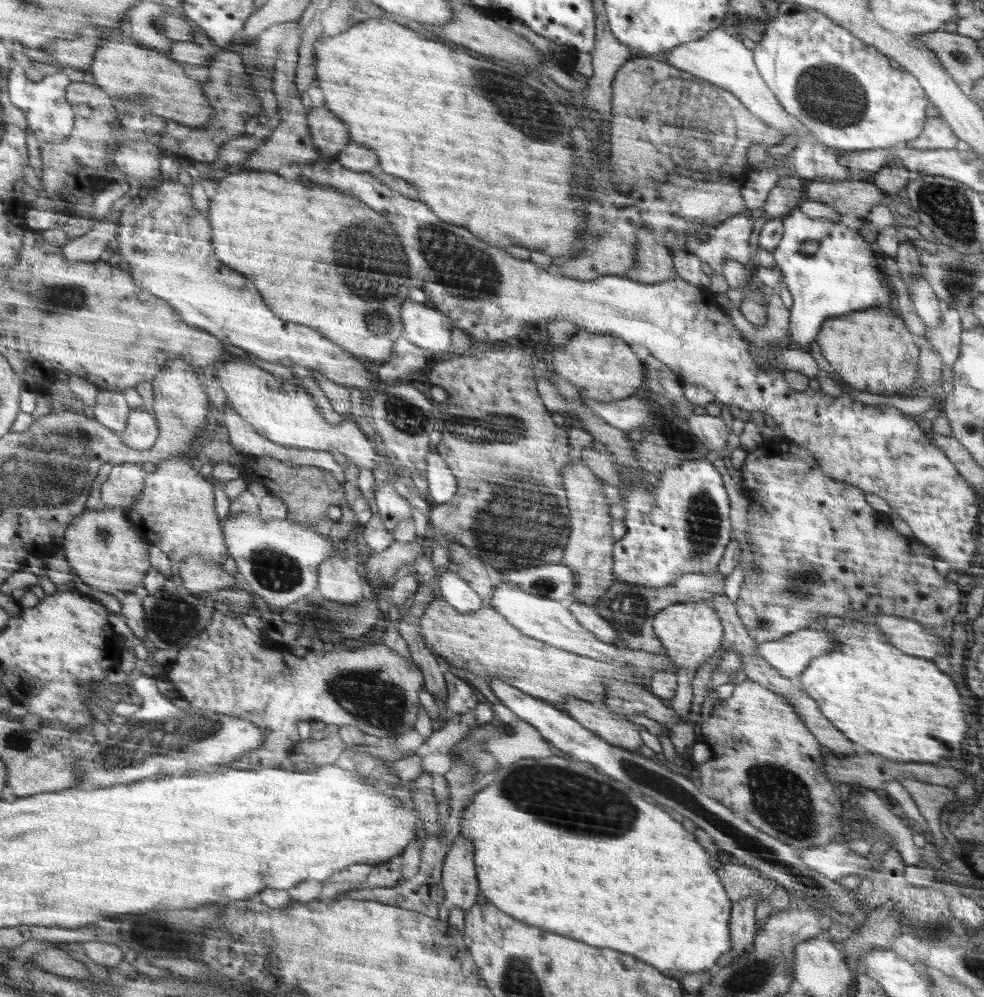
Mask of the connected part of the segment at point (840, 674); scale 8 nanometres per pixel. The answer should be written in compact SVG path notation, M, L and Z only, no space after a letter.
M851 620L835 621L832 624L832 639L836 641L836 648L832 652L815 659L794 682L817 702L820 712L840 732L853 743L859 744L861 751L876 753L892 760L902 760L902 762L940 762L940 760L946 760L946 758L960 756L960 744L966 738L968 722L966 722L966 712L962 708L962 696L960 696L960 692L958 692L958 688L956 688L956 684L954 684L954 680L952 680L949 674L938 669L937 665L931 660L924 660L924 658L902 652L896 645L892 645L886 640L885 633L880 628L870 624Z

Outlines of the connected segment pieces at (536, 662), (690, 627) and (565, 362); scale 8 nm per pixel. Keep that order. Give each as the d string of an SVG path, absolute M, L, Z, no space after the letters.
M434 600L425 608L424 614L418 618L420 633L422 640L430 644L440 657L446 659L451 668L458 672L466 671L474 672L475 675L481 676L486 680L498 677L504 682L520 689L536 699L549 701L550 703L565 703L572 696L578 700L594 703L596 701L603 702L606 699L606 687L604 687L604 678L614 678L620 682L628 682L628 684L637 684L634 679L636 673L628 672L628 676L624 675L623 666L607 664L598 660L593 660L586 656L579 656L573 652L568 652L561 648L556 648L542 640L526 636L521 629L514 627L500 612L496 612L493 608L483 604L480 610L462 614L458 612L452 605L444 600Z
M707 602L676 603L654 615L653 631L662 641L667 658L677 669L676 694L667 703L682 719L687 719L690 714L694 698L692 694L694 674L711 658L710 654L714 654L720 648L722 625L717 612L714 612L714 608L710 608Z
M578 329L564 346L553 346L553 367L558 375L576 385L582 397L598 400L598 402L614 402L631 397L644 384L644 366L642 360L630 350L628 343L621 338L612 338L612 334L598 334Z

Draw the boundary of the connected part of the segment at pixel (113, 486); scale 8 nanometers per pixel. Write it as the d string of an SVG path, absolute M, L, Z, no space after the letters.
M124 463L114 467L104 483L103 499L108 507L130 510L146 488L147 473L140 463Z

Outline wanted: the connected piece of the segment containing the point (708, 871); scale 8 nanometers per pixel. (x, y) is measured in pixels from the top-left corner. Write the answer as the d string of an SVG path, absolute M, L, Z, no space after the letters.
M562 756L522 758L522 760L508 765L498 763L493 774L496 778L474 794L471 806L467 808L461 819L460 830L460 835L468 837L476 848L474 850L476 878L479 889L482 890L482 894L488 901L493 905L498 904L497 907L502 909L502 912L510 912L510 916L526 922L527 925L534 924L534 926L546 928L550 932L558 932L562 936L574 936L574 940L582 940L590 946L598 946L598 948L606 946L606 948L614 948L614 950L638 956L640 960L646 960L648 964L654 964L656 968L662 968L662 972L666 972L668 976L680 978L684 974L698 972L698 970L713 971L716 960L732 947L732 916L730 914L732 914L733 906L718 874L708 864L710 858L708 858L706 850L696 842L692 832L686 832L682 828L682 824L672 820L672 816L666 814L664 810L660 810L660 807L656 808L656 806L644 802L643 796L639 794L632 796L631 788L618 779L606 776L606 774L590 776L590 772L586 772L586 768L578 768L578 764L570 764L570 760L562 758Z

